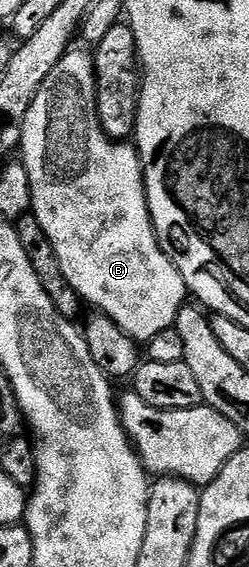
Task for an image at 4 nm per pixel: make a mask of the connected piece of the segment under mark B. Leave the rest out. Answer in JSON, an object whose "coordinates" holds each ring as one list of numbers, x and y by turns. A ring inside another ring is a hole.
{"coordinates":[[77,49,67,51,65,57,56,65,56,69,52,69,52,73,48,73,44,85,40,85,40,93,36,93,36,101,32,101,32,109,28,109,28,117,24,117,20,162,28,169,28,181,32,185,34,220,38,222,40,229,44,229,44,233,48,233,48,241,52,241,52,249,56,249,60,269,64,272,64,277,68,277,68,285,72,285,72,289,76,289,76,293,82,298,83,304,90,306,91,303,95,312,106,315,135,341,148,341,152,337,156,337,156,333,164,333,164,329,173,327,180,309,187,306,188,303,186,282,184,277,180,277,176,265,158,244,146,200,146,181,142,177,142,158,129,142,109,139,100,125,94,61,87,52,85,55,84,52,77,51]]}

